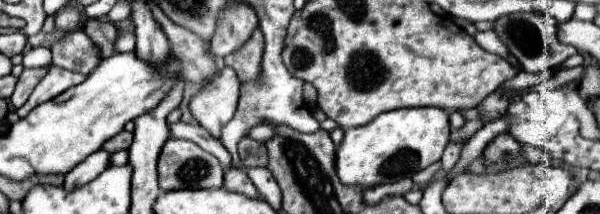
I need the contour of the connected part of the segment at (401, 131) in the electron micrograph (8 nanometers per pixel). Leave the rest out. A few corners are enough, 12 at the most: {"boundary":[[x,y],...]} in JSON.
{"boundary":[[408,107],[344,131],[346,185],[390,183],[440,161],[448,111]]}

